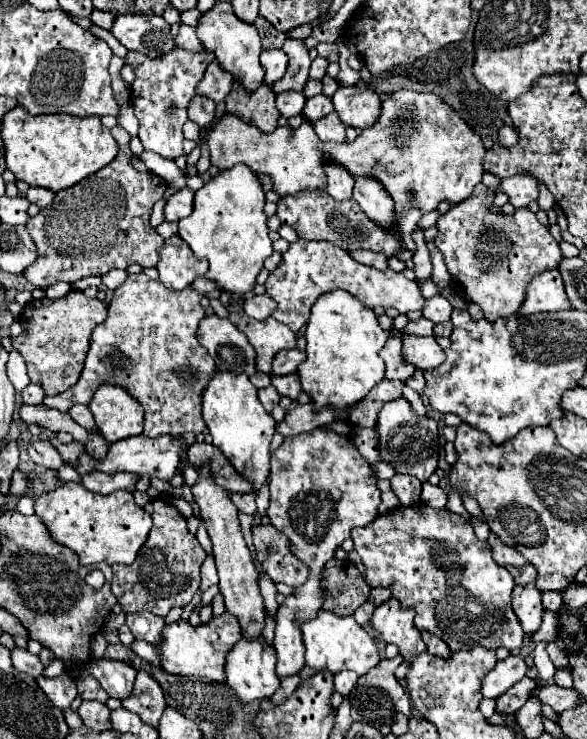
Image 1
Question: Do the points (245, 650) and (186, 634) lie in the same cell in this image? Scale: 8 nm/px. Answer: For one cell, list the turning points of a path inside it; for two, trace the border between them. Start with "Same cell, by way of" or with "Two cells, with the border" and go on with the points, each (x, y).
Two cells, with the border (226, 682), (226, 657), (228, 656), (228, 653), (230, 653), (230, 651), (234, 648), (234, 645), (237, 645), (238, 641), (244, 639)

